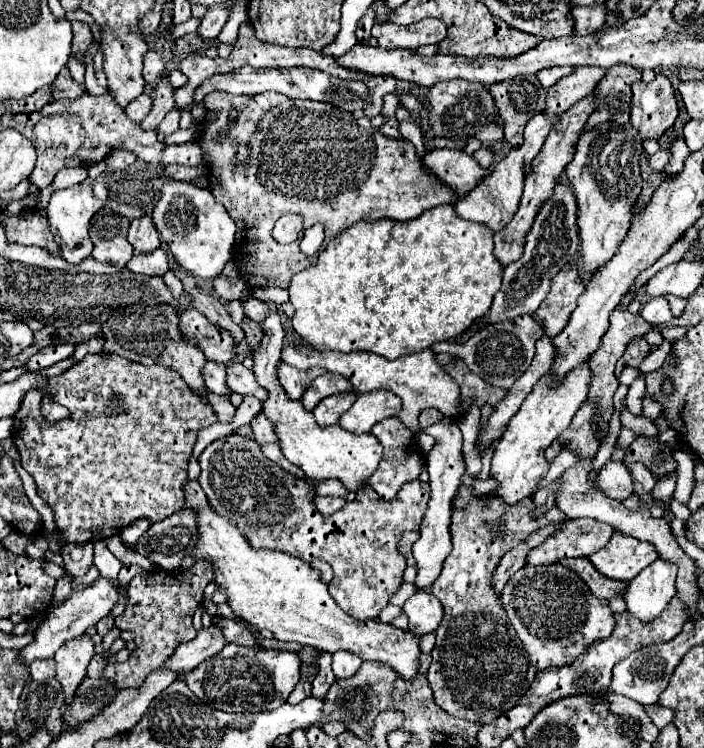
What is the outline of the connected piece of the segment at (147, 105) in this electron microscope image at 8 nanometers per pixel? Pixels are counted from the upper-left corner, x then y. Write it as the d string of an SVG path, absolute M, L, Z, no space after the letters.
M141 94L139 98L131 100L131 102L129 102L129 106L125 106L125 114L127 114L133 122L137 122L137 124L139 124L139 122L149 114L151 106L153 106L153 102L151 102L149 94Z

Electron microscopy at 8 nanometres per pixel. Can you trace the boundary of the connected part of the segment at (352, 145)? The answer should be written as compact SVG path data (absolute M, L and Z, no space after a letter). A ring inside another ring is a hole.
M211 92L209 96L205 96L203 104L207 112L215 114L215 118L209 124L201 122L201 134L197 134L197 142L205 152L205 166L211 178L211 194L227 208L229 216L239 224L235 254L241 260L241 278L247 282L247 290L241 302L255 298L257 288L289 288L293 274L301 272L317 260L317 256L307 258L299 250L299 242L279 244L273 238L273 226L283 214L299 214L303 218L303 228L323 224L325 248L331 238L351 228L359 220L411 220L421 216L421 212L427 208L439 204L453 204L457 200L455 192L451 192L429 172L425 172L421 160L415 156L415 146L411 142L397 142L383 136L377 128L371 126L365 116L355 120L353 114L333 104L291 100L277 92L263 92L255 96ZM233 108L237 108L239 114L233 122L233 128L229 128L229 112ZM223 130L227 130L225 136L221 136ZM237 144L249 144L249 168L241 168L241 164L233 160L233 156L237 156Z

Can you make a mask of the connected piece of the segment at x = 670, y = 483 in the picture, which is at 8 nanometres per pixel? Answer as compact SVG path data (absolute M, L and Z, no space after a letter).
M675 474L671 478L663 478L655 484L653 488L653 496L657 496L657 500L671 500L673 498L673 490L675 490Z

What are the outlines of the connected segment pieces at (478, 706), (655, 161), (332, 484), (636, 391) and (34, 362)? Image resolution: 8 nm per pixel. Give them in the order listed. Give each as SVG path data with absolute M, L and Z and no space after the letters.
M462 484L453 498L453 550L443 562L441 576L431 586L431 594L441 600L445 616L435 630L437 642L427 674L437 704L453 716L489 724L511 710L535 680L537 668L529 662L515 628L499 606L499 596L491 590L491 576L505 552L523 544L541 528L541 522L547 526L565 520L557 506L539 518L533 516L533 510L531 498L521 500L521 504L505 504L491 494L475 496L471 486Z
M659 150L649 158L649 162L655 170L663 170L669 164L669 156L671 156L671 150Z
M327 480L327 482L317 482L315 484L315 494L317 496L347 496L347 490L343 484L339 484L339 480Z
M639 374L639 378L633 380L633 384L629 386L629 394L627 394L627 410L635 416L641 414L641 402L645 396L645 378L643 374Z
M59 344L59 346L47 346L43 350L39 350L37 354L33 354L27 362L25 362L25 368L29 372L39 372L43 368L49 368L53 364L57 364L59 360L65 360L73 354L75 346L73 344Z

